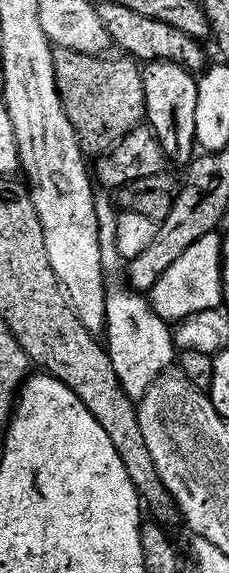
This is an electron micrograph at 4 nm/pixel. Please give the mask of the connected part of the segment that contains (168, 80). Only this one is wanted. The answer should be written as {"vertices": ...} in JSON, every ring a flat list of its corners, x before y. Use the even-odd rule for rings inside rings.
{"vertices":[[153,62,143,70,143,87,147,93,147,117,157,140,172,163,190,163,197,154,197,96,196,75,176,62]]}

